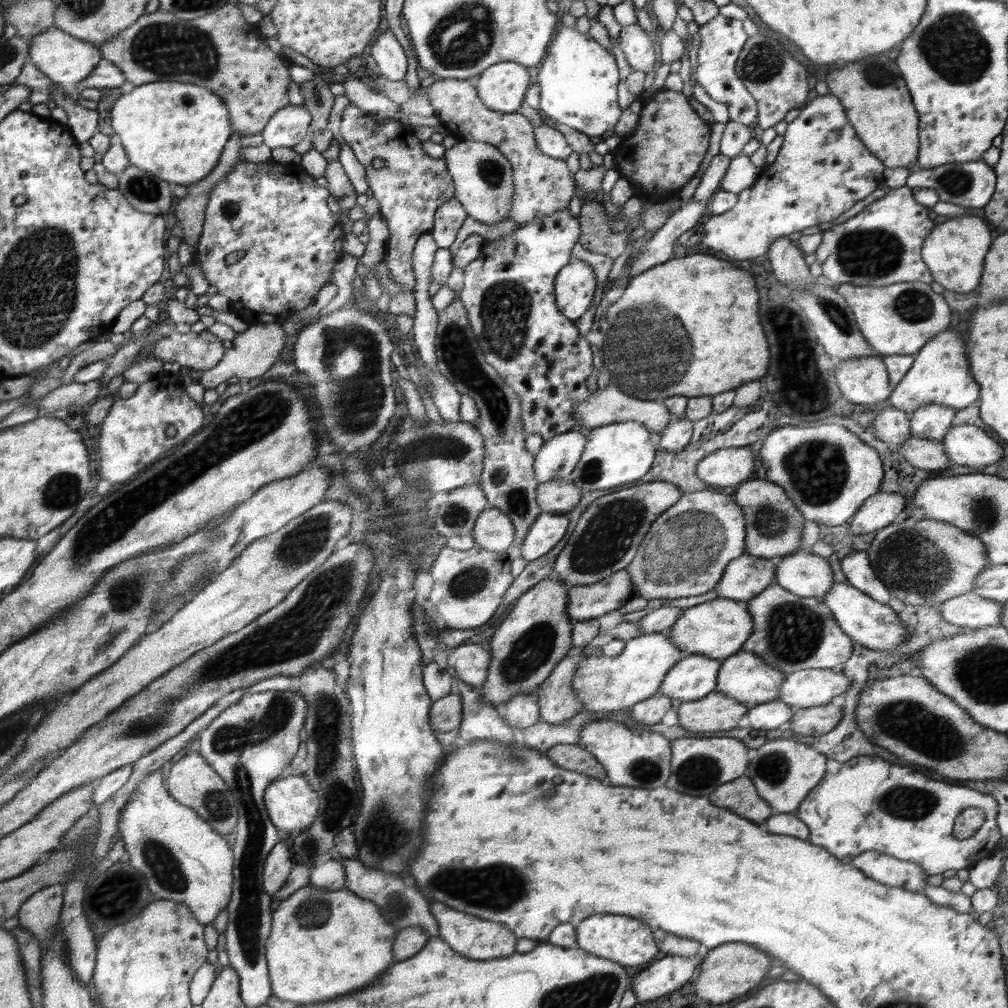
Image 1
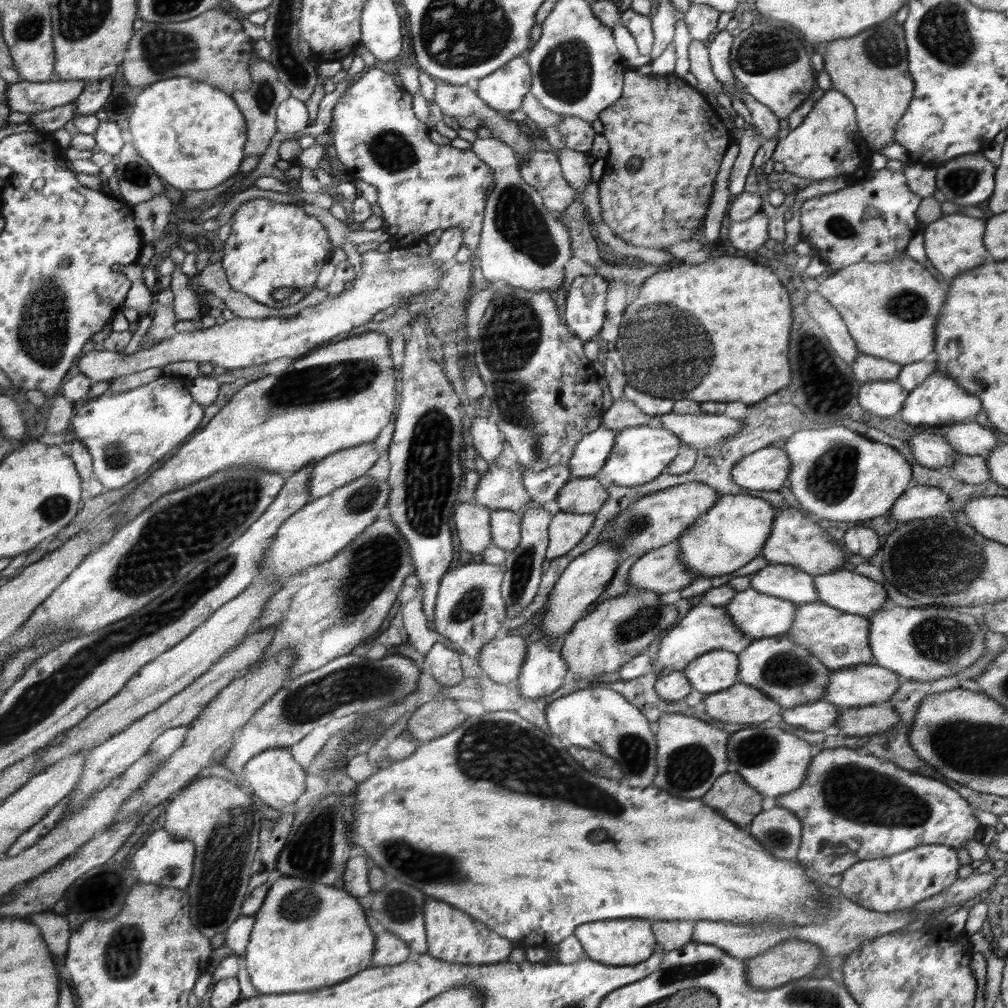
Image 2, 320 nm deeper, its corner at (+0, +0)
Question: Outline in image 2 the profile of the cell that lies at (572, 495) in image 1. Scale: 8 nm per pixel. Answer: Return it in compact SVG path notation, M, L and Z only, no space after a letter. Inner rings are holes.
M596 477L570 479L557 496L561 511L595 513L609 500L609 492Z

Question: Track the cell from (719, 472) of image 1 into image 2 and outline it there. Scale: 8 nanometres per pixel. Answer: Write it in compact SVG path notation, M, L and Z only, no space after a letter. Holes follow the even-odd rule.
M766 447L739 460L733 466L736 484L752 490L780 490L788 480L792 461L786 451L777 447Z

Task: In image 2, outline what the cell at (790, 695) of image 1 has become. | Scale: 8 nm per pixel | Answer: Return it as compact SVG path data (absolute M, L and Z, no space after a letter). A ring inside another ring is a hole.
M857 665L833 670L822 699L837 707L865 707L877 703L889 703L900 688L901 677L898 673L880 665Z

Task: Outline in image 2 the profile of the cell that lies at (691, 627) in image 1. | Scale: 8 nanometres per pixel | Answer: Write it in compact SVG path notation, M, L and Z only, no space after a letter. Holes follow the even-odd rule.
M749 587L724 606L733 623L753 639L784 635L793 626L797 603Z

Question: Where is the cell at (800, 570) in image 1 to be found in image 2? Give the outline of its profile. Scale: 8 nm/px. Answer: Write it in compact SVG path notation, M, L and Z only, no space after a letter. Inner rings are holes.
M845 568L814 575L819 600L867 618L891 604L882 584Z

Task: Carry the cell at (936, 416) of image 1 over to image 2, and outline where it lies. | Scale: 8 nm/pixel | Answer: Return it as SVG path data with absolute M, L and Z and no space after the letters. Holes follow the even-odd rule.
M974 420L946 426L942 434L961 454L968 456L987 456L999 444L988 427L980 426Z

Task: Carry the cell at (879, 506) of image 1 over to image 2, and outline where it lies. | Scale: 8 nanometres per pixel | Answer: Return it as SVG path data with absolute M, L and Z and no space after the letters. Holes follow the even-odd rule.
M908 487L887 516L899 523L930 518L942 514L955 515L950 497L936 487Z

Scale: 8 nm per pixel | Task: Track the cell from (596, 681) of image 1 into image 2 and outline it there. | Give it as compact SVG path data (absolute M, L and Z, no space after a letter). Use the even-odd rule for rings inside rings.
M699 604L693 606L686 616L678 621L678 624L666 632L653 660L652 671L660 671L663 674L682 671L690 662L707 652L728 649L730 652L740 654L752 642L753 638L745 635L733 623L724 607Z

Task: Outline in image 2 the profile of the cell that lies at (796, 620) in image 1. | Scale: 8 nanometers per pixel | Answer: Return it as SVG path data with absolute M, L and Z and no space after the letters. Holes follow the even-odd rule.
M818 600L797 605L797 616L788 635L796 644L809 649L823 665L831 670L870 664L872 651L869 645L869 621L854 613L844 612Z

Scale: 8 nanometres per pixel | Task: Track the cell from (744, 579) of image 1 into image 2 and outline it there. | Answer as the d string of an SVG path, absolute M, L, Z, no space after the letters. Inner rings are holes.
M769 564L751 575L750 587L770 596L810 603L819 600L813 575L792 565Z

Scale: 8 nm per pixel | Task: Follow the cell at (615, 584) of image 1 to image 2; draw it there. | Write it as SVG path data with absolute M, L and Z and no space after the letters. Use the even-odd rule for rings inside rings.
M670 543L650 551L629 568L628 587L654 591L659 595L681 590L697 576L682 562L678 545Z

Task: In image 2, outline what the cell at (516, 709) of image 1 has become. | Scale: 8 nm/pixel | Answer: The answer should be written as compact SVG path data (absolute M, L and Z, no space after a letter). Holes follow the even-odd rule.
M544 640L530 643L518 678L519 691L523 697L548 696L563 685L563 682L565 682L564 676L568 671L569 666L561 657L561 653L552 650L552 647Z

